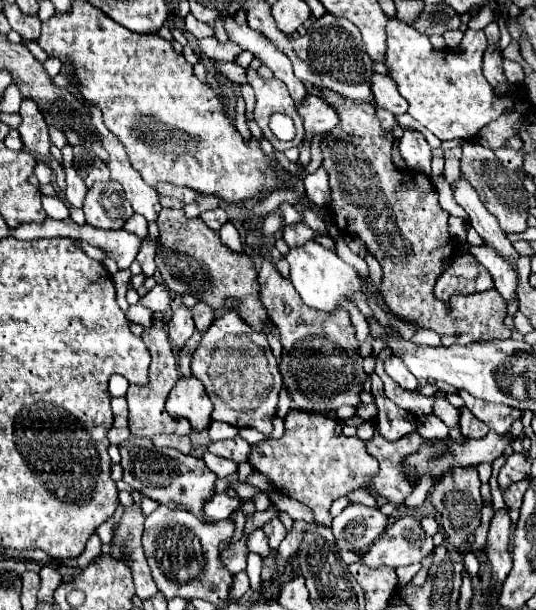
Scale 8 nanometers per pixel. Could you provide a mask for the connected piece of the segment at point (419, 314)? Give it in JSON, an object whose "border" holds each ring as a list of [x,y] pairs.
{"border":[[[328,91],[322,93],[324,93],[324,101],[328,101],[340,115],[340,125],[336,125],[336,129],[332,129],[332,135],[328,135],[326,141],[322,141],[322,149],[326,151],[326,159],[322,167],[330,175],[330,189],[332,189],[330,215],[342,233],[362,239],[366,249],[380,263],[386,261],[386,265],[382,265],[382,283],[378,287],[384,297],[384,303],[392,309],[396,317],[412,321],[422,329],[432,329],[440,333],[442,345],[446,347],[454,345],[458,339],[462,339],[464,345],[474,341],[508,339],[512,331],[502,323],[506,317],[506,305],[496,289],[467,296],[453,296],[450,299],[452,313],[446,313],[446,305],[434,295],[434,285],[444,273],[444,265],[454,259],[456,247],[448,233],[450,213],[446,213],[440,207],[438,193],[432,181],[424,173],[402,173],[392,165],[390,151],[392,151],[394,135],[380,127],[380,121],[372,105],[356,105],[356,101],[348,101],[338,93],[328,93]]]}

